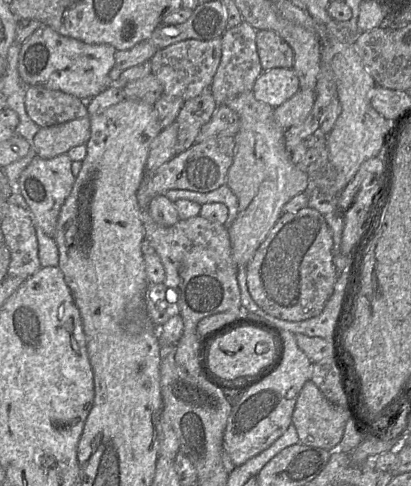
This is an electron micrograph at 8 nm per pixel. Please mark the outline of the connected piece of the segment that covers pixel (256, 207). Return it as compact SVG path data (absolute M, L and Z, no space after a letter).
M252 91L244 92L230 99L226 105L235 111L240 118L240 129L235 135L234 160L226 178L226 185L234 192L239 202L237 217L227 230L233 260L240 267L247 266L252 260L256 250L283 214L283 206L294 196L304 191L309 191L311 181L308 177L307 169L293 164L288 158L284 129L275 121L275 109L272 106L258 101Z

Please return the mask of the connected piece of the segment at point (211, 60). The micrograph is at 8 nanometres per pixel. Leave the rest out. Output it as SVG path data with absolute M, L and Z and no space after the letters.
M222 38L208 41L187 39L159 49L150 60L151 74L163 86L163 94L176 96L184 101L199 96L209 88L222 56Z

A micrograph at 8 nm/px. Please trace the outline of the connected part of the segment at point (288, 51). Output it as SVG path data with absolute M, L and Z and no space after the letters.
M257 31L257 50L263 71L273 68L292 68L294 51L276 32Z

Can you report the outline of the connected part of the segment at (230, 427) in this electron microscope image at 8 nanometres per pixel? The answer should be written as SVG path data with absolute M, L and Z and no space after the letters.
M280 331L284 355L280 365L244 392L233 405L223 436L223 449L234 465L240 466L269 448L292 424L292 415L300 391L312 378L312 362L298 347L295 334Z

